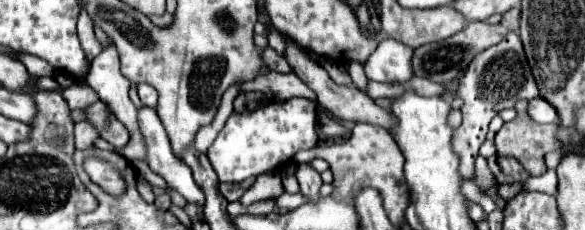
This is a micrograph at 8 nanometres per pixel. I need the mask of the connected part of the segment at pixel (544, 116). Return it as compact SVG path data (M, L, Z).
M536 98L536 100L532 100L530 102L530 106L528 106L528 114L530 114L530 118L532 120L536 120L539 123L557 123L558 115L554 106L550 106L544 98Z

